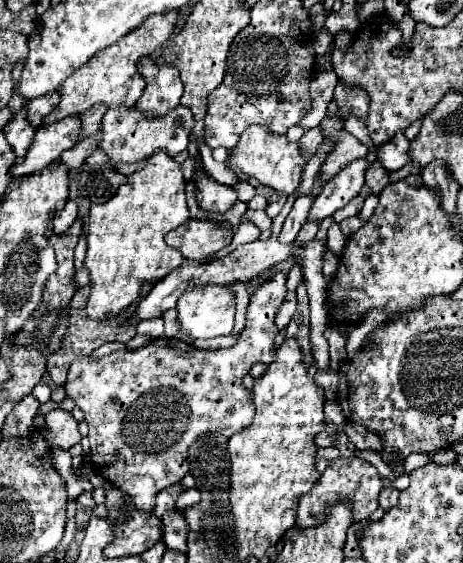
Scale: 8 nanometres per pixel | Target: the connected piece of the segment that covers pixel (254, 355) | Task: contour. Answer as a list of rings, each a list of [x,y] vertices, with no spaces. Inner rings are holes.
[[[278,271],[272,279],[264,281],[252,295],[246,313],[246,329],[238,337],[236,345],[228,349],[200,351],[178,339],[152,339],[148,345],[136,351],[122,349],[102,359],[88,355],[80,357],[70,365],[64,389],[66,395],[76,403],[76,407],[82,409],[84,421],[90,427],[90,461],[104,479],[126,491],[126,495],[132,497],[138,509],[148,513],[154,511],[156,493],[172,483],[178,483],[188,473],[190,467],[186,459],[186,449],[196,441],[196,437],[200,437],[202,433],[222,433],[224,437],[232,437],[232,433],[238,433],[246,425],[250,425],[254,417],[254,403],[250,391],[242,385],[242,377],[250,373],[254,363],[274,361],[274,339],[278,335],[274,317],[284,297],[286,275]]]

